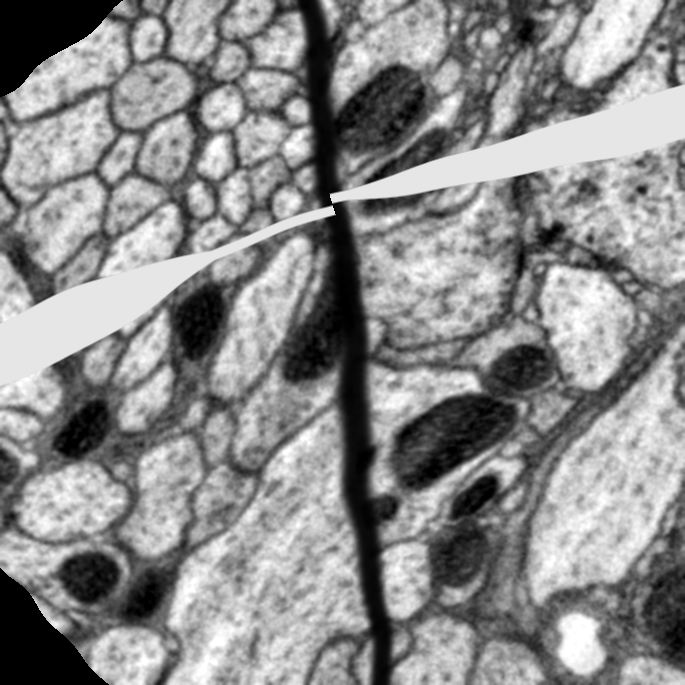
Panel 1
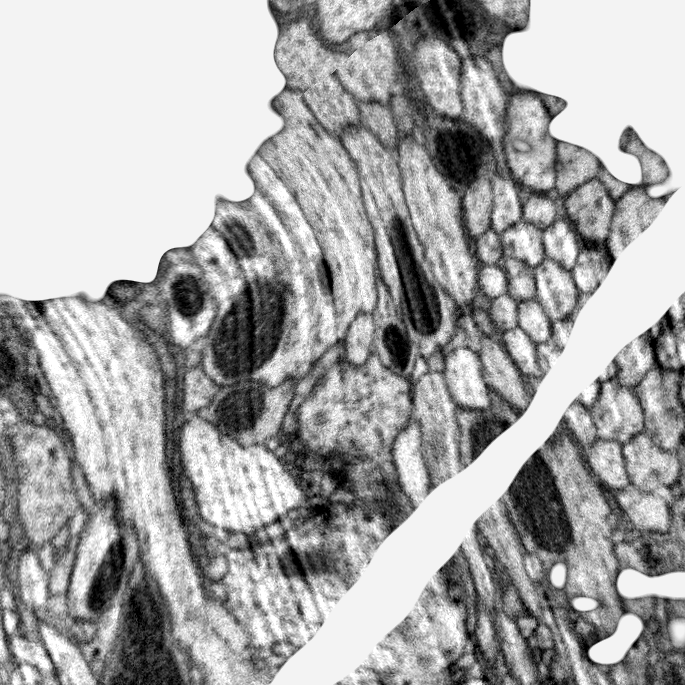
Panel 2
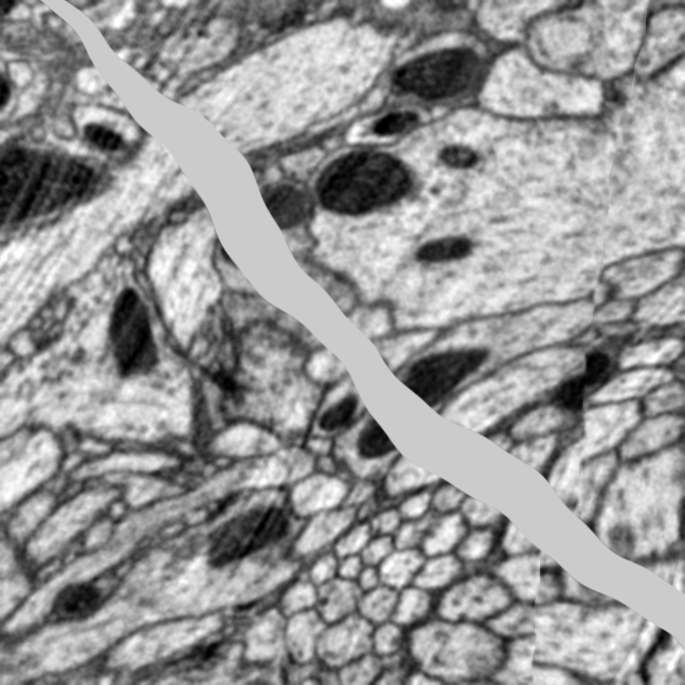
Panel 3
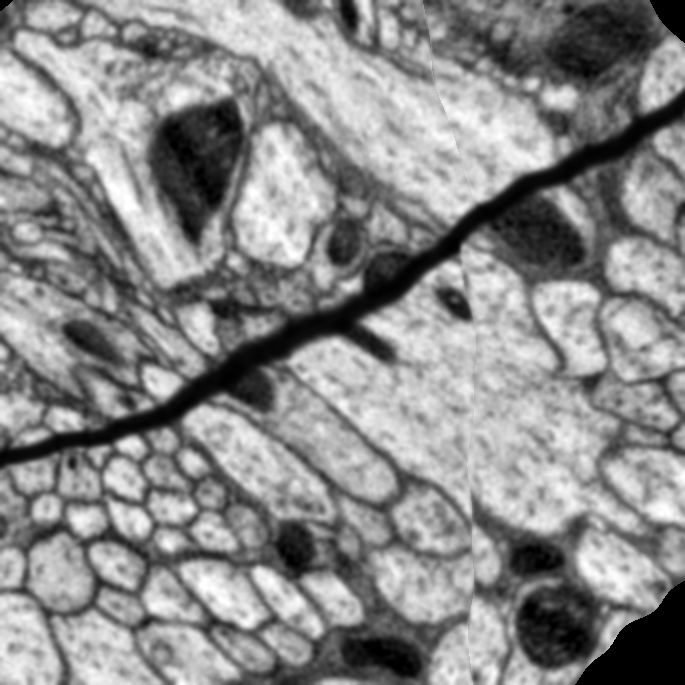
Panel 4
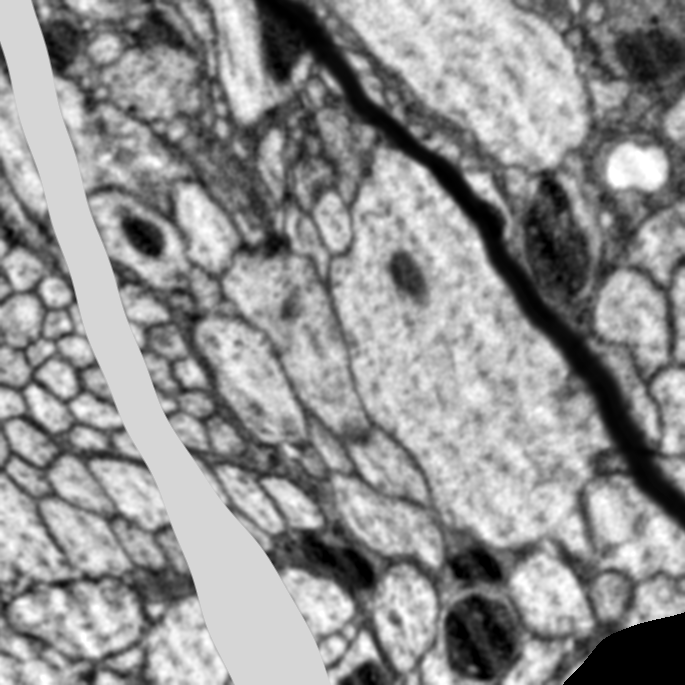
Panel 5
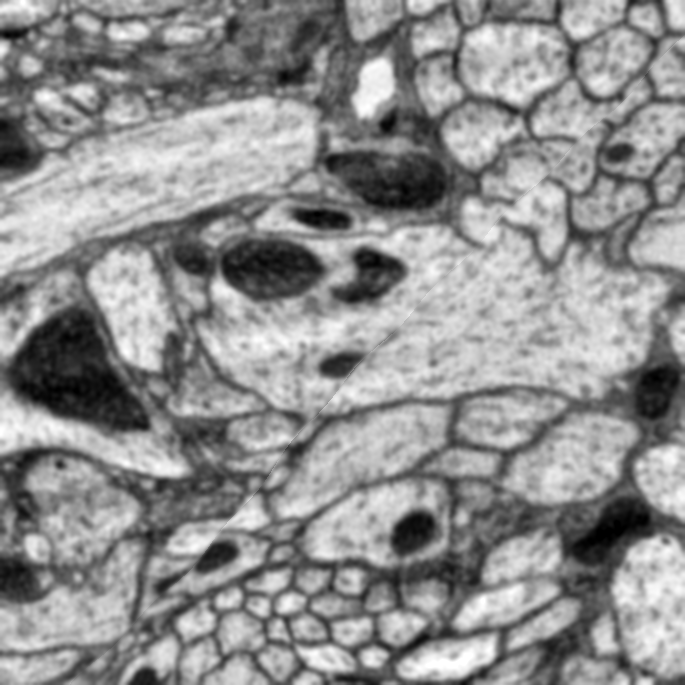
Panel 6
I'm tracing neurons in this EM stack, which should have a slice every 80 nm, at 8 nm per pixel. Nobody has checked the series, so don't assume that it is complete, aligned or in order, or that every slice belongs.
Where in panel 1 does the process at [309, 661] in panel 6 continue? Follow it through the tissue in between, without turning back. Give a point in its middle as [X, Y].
[215, 161]

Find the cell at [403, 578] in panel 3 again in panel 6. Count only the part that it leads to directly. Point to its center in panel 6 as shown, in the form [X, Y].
[309, 627]

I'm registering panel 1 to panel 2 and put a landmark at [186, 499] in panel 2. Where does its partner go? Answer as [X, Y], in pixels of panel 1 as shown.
[637, 335]

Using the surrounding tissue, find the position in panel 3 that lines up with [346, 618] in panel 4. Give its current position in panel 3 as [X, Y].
[663, 354]

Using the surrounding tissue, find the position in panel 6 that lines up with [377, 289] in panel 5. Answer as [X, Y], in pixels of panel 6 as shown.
[375, 365]

